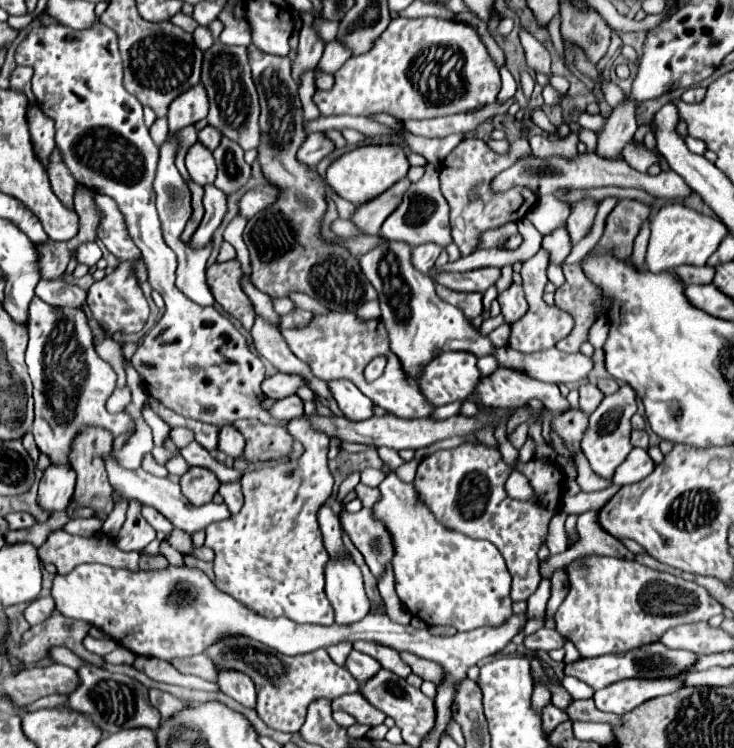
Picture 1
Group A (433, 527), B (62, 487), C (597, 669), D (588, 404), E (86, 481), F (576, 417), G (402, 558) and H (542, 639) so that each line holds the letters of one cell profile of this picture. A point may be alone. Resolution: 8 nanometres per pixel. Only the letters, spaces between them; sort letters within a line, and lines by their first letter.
A G
B
C
D
E
F
H

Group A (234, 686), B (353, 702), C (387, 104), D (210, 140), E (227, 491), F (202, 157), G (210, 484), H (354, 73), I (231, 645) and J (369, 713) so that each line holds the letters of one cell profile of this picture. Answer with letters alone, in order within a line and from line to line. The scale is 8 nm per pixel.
A
B J
C H
D
E
F
G
I

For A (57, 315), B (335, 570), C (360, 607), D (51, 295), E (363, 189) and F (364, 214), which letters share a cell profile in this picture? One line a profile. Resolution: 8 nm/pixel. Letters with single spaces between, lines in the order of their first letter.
A
B C
D
E
F

